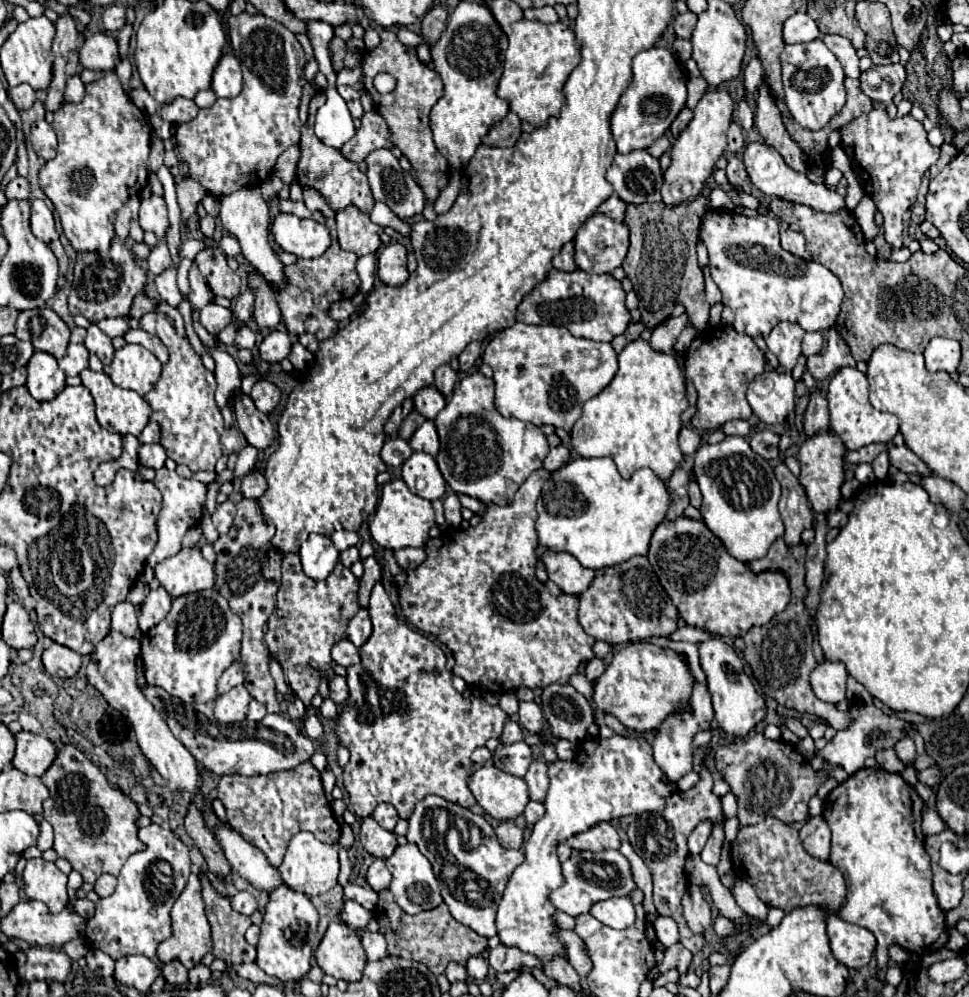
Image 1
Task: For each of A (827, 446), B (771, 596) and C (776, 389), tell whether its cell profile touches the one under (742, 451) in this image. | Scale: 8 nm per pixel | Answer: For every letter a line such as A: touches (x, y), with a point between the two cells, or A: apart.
A: apart
B: touches (723, 544)
C: apart

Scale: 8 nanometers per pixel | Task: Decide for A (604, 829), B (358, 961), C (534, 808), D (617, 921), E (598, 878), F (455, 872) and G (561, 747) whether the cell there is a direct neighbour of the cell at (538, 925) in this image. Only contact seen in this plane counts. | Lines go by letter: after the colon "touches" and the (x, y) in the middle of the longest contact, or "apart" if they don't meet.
A: touches (589, 828)
B: apart
C: touches (543, 815)
D: apart
E: touches (556, 888)
F: touches (505, 889)
G: touches (570, 758)

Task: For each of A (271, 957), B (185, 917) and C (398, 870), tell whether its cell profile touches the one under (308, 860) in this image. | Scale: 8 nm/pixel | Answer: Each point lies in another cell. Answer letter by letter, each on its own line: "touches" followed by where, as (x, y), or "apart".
A: touches (296, 890)
B: apart
C: apart

